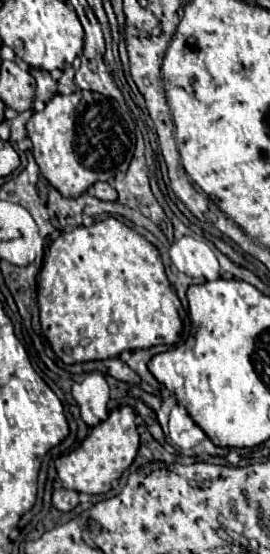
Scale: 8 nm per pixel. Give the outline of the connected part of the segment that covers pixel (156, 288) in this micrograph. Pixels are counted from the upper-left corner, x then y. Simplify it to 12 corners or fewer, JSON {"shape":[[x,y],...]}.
{"shape":[[116,218],[66,230],[38,282],[64,364],[175,345],[158,250]]}

